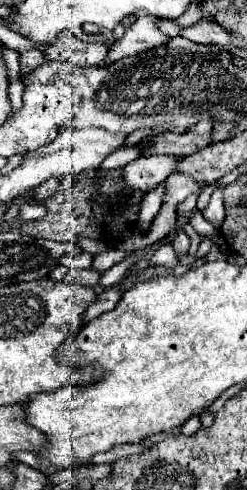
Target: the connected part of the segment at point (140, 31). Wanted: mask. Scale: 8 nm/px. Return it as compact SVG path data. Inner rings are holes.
M137 17L137 21L125 29L125 35L119 41L113 41L107 61L115 63L127 55L137 55L141 51L165 45L167 41L169 37L153 25L153 17Z

